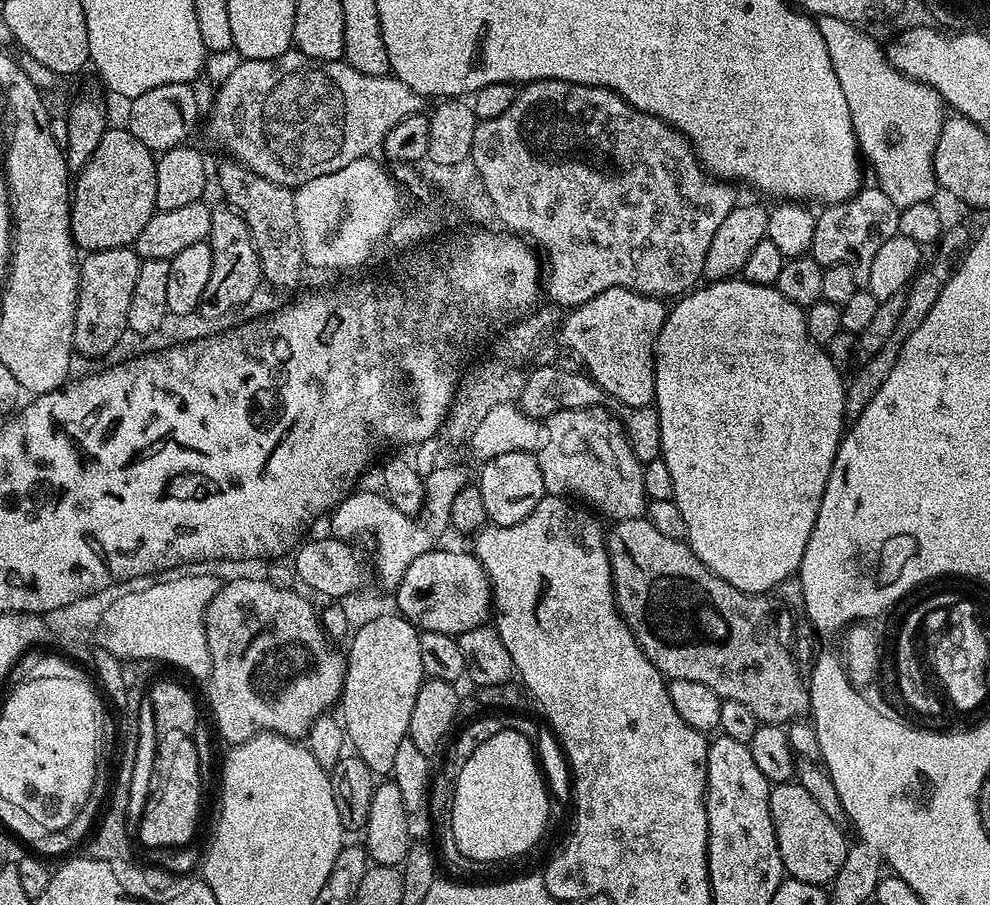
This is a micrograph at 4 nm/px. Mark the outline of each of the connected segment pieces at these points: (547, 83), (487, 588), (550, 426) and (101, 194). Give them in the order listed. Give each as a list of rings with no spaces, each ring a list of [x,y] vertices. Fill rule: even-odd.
[[[534,80],[525,83],[517,91],[514,106],[510,106],[510,110],[498,114],[498,118],[479,121],[474,130],[470,164],[476,167],[476,172],[480,175],[479,187],[484,188],[495,219],[497,216],[509,233],[521,238],[529,236],[548,251],[548,277],[545,280],[543,277],[542,288],[546,296],[548,292],[549,298],[554,303],[561,304],[564,310],[571,310],[579,304],[590,302],[590,298],[611,288],[629,288],[631,292],[655,294],[660,298],[679,298],[691,292],[701,283],[706,250],[710,248],[711,239],[718,231],[718,226],[722,226],[726,214],[730,214],[730,210],[738,203],[736,192],[732,189],[735,187],[719,178],[710,178],[696,156],[692,143],[682,132],[671,128],[657,116],[651,116],[630,106],[617,92],[612,92],[609,88],[571,84],[565,80]]]
[[[437,546],[431,552],[415,558],[409,568],[401,576],[400,585],[396,588],[394,599],[399,615],[415,624],[420,632],[437,632],[447,636],[458,637],[464,631],[474,630],[489,623],[493,615],[492,587],[488,581],[486,570],[471,552],[447,552],[444,546]]]
[[[603,405],[566,408],[543,420],[536,419],[541,435],[535,443],[536,457],[544,489],[549,495],[582,498],[585,505],[598,508],[614,522],[641,519],[648,505],[642,479],[644,467],[633,452],[623,421],[606,409]]]
[[[112,126],[102,134],[102,142],[98,142],[98,150],[90,154],[86,166],[80,169],[74,180],[72,240],[77,249],[89,253],[135,245],[138,234],[142,234],[146,222],[150,222],[150,218],[157,211],[154,194],[156,162],[157,157],[146,146],[142,146],[142,142],[138,142],[138,138],[134,138],[134,134],[130,134],[127,127]]]

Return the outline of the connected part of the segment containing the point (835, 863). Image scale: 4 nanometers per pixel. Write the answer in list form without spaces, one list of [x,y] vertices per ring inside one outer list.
[[[798,783],[773,784],[768,797],[770,798],[770,814],[778,838],[778,850],[784,863],[785,873],[798,882],[810,882],[821,886],[831,885],[838,870],[842,870],[844,863],[850,859],[848,840],[844,837],[843,830],[840,829],[841,825],[837,820],[826,815],[826,810],[822,810],[822,806],[818,806],[818,802],[814,802],[814,798],[810,798],[810,794],[806,794],[806,790],[802,790],[802,786]]]

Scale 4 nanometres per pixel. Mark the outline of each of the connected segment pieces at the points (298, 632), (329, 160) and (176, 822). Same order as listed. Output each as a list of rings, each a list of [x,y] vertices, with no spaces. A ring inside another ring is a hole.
[[[251,578],[248,582],[243,582],[241,586],[223,588],[220,596],[214,598],[214,606],[207,610],[206,616],[209,621],[205,625],[206,642],[209,644],[210,662],[212,663],[212,674],[210,685],[212,693],[208,700],[212,703],[212,716],[216,719],[216,728],[220,731],[220,736],[224,740],[229,740],[229,745],[235,746],[254,738],[259,732],[273,732],[279,736],[287,736],[289,740],[299,741],[307,737],[312,724],[320,716],[329,711],[328,708],[337,703],[340,699],[340,691],[344,689],[344,674],[346,671],[346,656],[343,651],[332,652],[330,640],[325,635],[325,630],[321,624],[321,617],[318,615],[318,608],[311,604],[305,593],[291,592],[288,588],[279,588],[276,584],[271,584],[268,578]]]
[[[295,50],[269,60],[241,59],[240,65],[225,78],[216,92],[212,113],[204,132],[216,148],[221,148],[237,164],[244,164],[254,174],[270,178],[293,190],[324,174],[341,170],[355,159],[371,157],[383,145],[386,134],[411,116],[425,111],[425,97],[394,75],[371,76],[354,70],[344,60],[315,60]]]
[[[166,730],[156,741],[150,790],[138,825],[140,840],[148,848],[180,848],[192,840],[200,820],[200,752],[193,737],[182,730]]]

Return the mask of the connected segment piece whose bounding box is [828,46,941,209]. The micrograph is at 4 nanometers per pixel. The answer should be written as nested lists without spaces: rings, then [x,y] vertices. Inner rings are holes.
[[[848,46],[832,48],[828,53],[834,66],[834,74],[838,74],[838,83],[842,85],[842,94],[846,94],[846,106],[850,106],[850,122],[856,135],[856,143],[863,159],[867,163],[869,160],[876,171],[875,183],[899,209],[931,201],[934,197],[932,195],[938,192],[932,161],[941,129],[940,103],[936,96],[932,95],[929,88],[921,88],[908,76],[888,68],[884,60],[881,60],[880,48],[856,50],[856,46]]]

